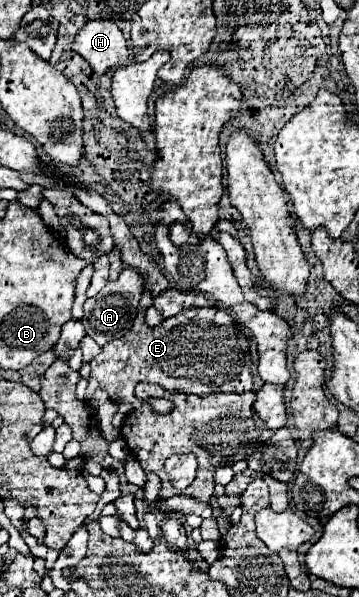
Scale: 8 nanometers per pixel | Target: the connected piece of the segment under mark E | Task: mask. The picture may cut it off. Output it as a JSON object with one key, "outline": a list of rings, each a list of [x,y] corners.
{"outline":[[[200,307],[200,309],[184,309],[182,313],[164,319],[156,327],[148,327],[144,323],[144,311],[138,311],[130,333],[122,339],[114,339],[104,345],[102,353],[90,361],[94,377],[100,383],[114,403],[132,403],[136,405],[134,387],[138,383],[154,383],[168,391],[194,393],[194,395],[210,395],[210,393],[246,393],[254,389],[252,383],[252,359],[250,359],[250,341],[248,331],[224,309],[218,307]]]}

